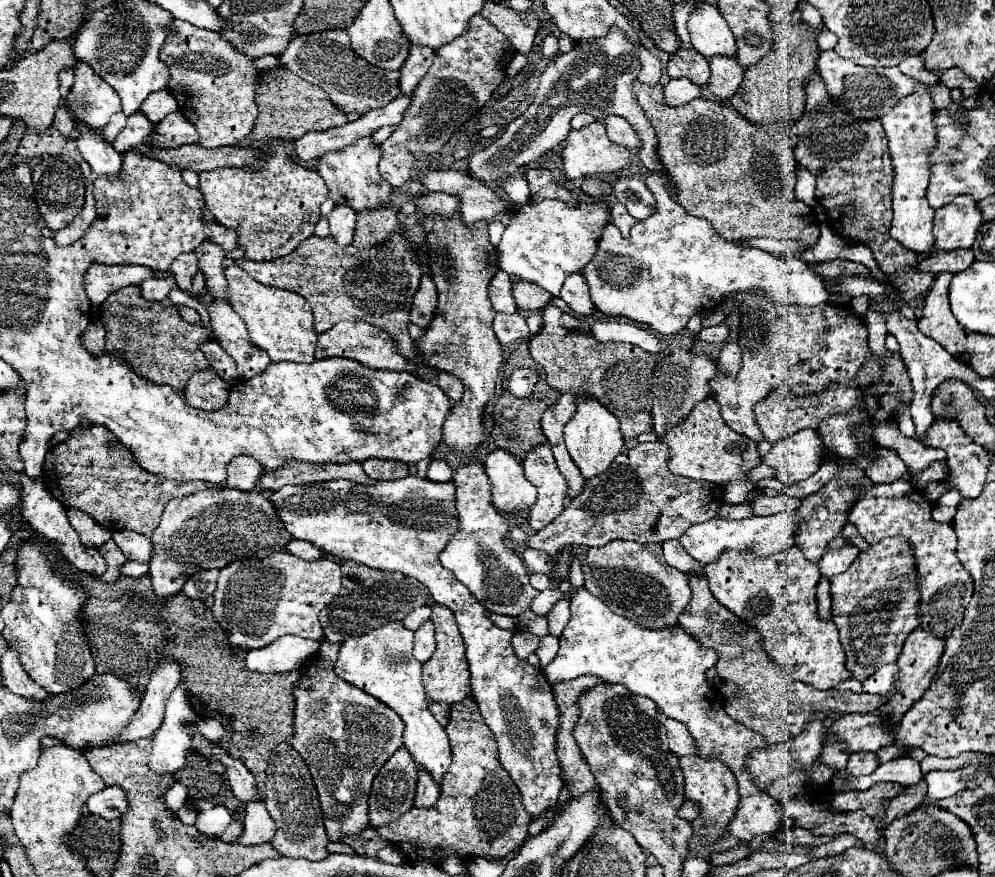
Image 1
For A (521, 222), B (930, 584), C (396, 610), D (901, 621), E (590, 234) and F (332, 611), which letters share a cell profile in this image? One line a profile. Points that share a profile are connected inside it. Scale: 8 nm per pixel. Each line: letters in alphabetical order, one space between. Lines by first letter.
A E
B
C F
D

